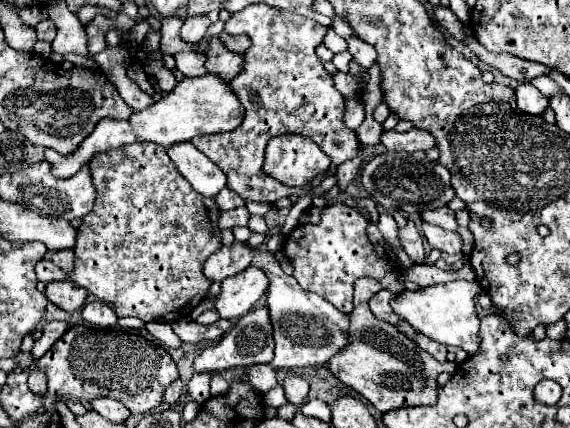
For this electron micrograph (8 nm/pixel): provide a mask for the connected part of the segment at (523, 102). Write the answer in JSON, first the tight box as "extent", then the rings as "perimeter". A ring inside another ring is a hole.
{"extent":[514,82,548,116],"perimeter":[[[522,82],[514,88],[516,92],[516,104],[522,112],[526,114],[536,114],[540,116],[544,112],[544,108],[548,106],[548,98],[538,90],[534,88],[530,82]]]}

